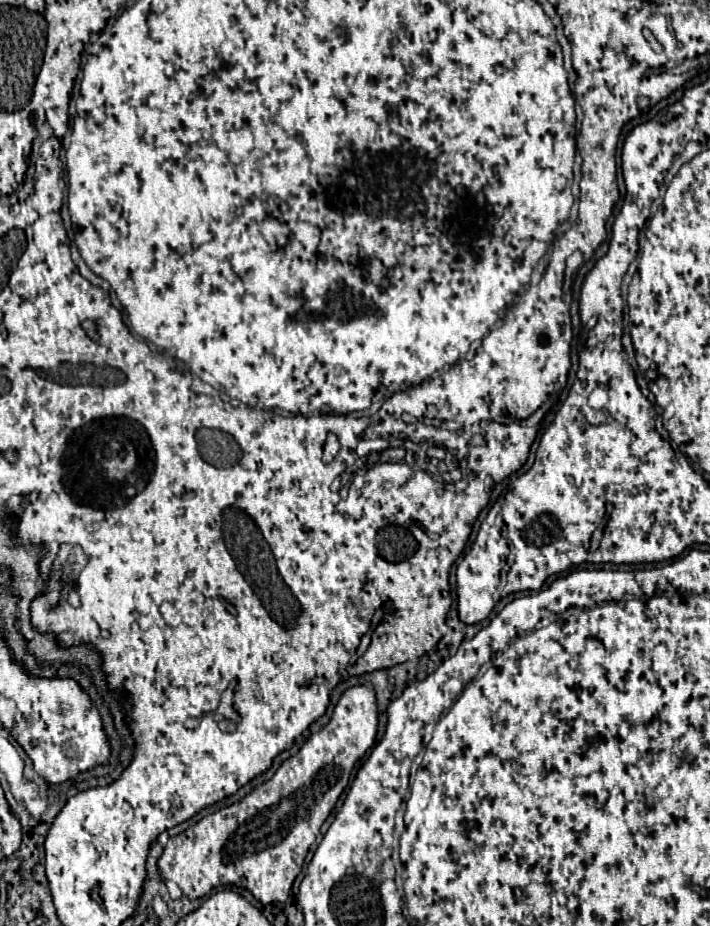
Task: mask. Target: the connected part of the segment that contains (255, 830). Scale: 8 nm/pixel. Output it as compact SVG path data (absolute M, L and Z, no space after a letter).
M367 686L347 688L339 696L339 702L335 704L331 720L319 732L313 732L299 748L299 752L287 758L277 768L273 778L255 786L239 802L219 808L217 812L201 818L191 828L169 838L169 842L163 848L163 854L157 860L161 878L165 882L175 882L183 890L183 894L191 900L209 894L217 886L233 884L247 888L261 904L285 902L291 884L301 872L305 856L313 846L323 822L335 808L341 792L347 788L353 766L375 744L375 734L377 734L375 692Z

